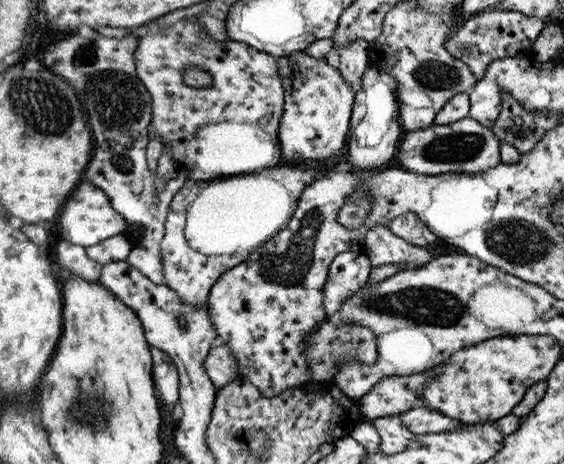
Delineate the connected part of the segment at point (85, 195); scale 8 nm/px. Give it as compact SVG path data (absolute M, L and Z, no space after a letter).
M84 182L82 188L78 188L78 192L74 192L74 200L70 200L70 204L66 204L66 212L62 212L62 216L60 216L62 236L66 238L67 242L85 248L104 243L112 236L126 232L128 227L129 223L125 216L113 208L112 198L104 190L89 182Z

